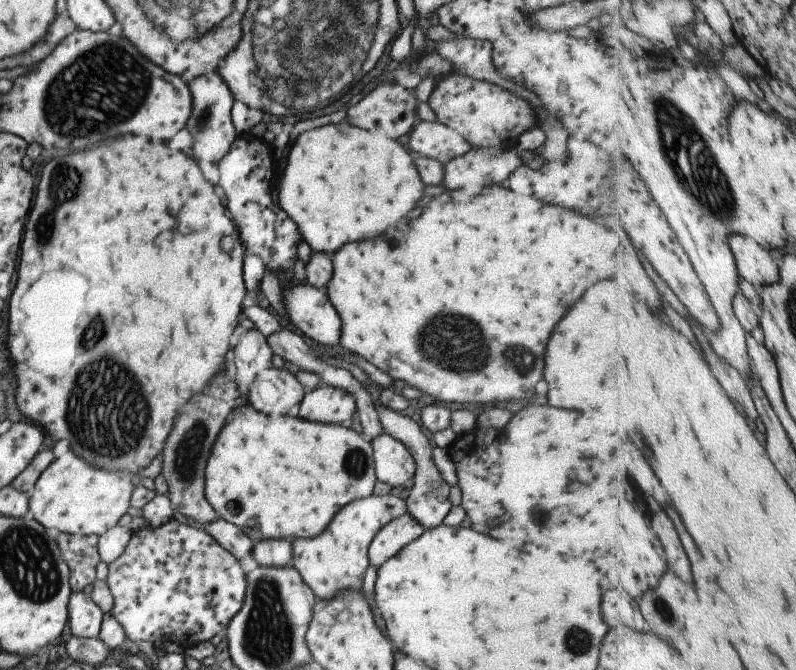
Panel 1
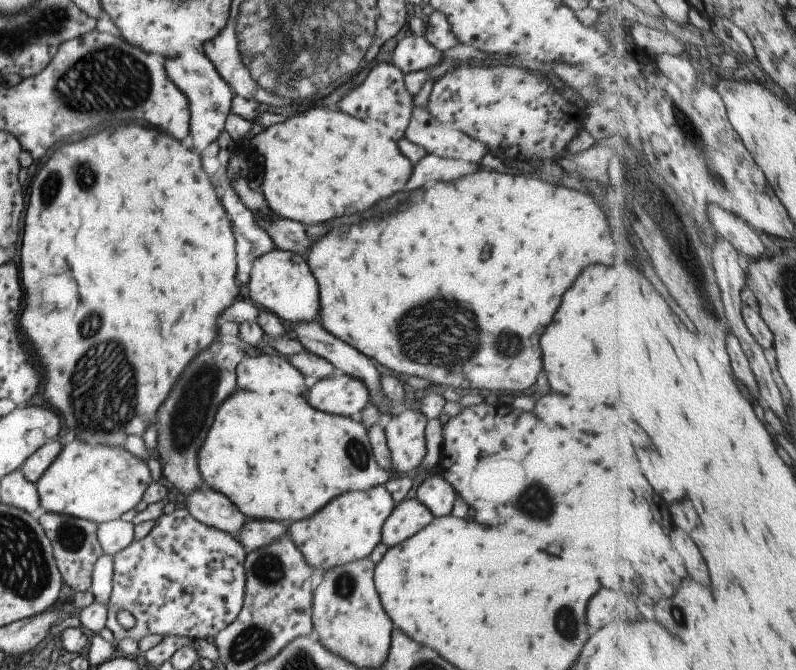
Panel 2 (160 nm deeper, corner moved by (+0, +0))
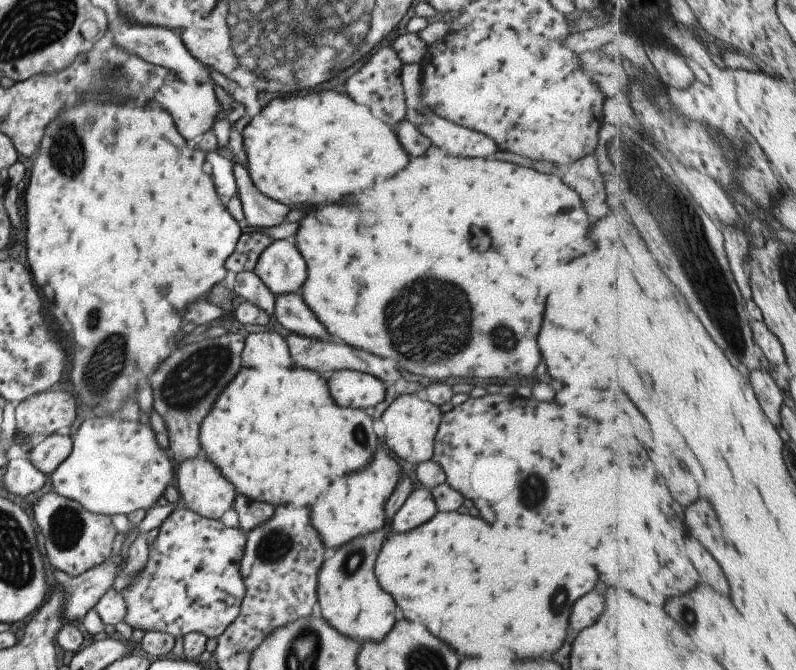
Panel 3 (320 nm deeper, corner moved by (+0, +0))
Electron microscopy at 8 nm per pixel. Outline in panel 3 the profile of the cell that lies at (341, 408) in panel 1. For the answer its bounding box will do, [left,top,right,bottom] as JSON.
[326,369,385,410]

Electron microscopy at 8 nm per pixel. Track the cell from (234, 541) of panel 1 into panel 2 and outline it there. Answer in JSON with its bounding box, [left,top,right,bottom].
[184,480,246,534]

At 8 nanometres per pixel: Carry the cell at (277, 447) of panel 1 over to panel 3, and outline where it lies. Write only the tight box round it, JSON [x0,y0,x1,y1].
[199,360,378,506]

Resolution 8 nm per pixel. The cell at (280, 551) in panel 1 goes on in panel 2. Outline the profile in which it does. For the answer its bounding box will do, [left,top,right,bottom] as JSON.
[237,519,287,552]

